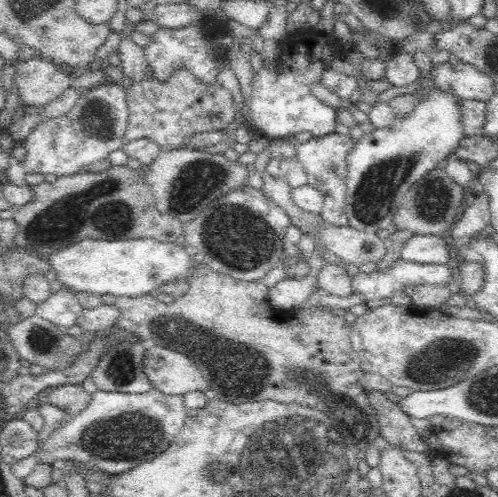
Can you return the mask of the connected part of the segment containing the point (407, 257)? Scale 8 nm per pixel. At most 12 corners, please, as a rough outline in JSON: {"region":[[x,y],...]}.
{"region":[[413,235],[399,258],[414,264],[453,264],[445,238]]}

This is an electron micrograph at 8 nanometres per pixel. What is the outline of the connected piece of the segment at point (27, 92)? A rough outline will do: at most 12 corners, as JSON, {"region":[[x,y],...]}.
{"region":[[42,58],[20,60],[12,86],[24,105],[45,107],[74,73]]}

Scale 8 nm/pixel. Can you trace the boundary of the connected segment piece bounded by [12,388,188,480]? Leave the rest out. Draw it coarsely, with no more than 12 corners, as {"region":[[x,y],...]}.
{"region":[[98,389],[42,448],[14,462],[74,459],[122,474],[183,429],[183,396]]}

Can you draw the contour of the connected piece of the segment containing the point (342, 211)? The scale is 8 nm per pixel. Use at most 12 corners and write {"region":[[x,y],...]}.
{"region":[[311,137],[296,157],[323,197],[319,216],[349,226],[346,165],[355,141]]}

